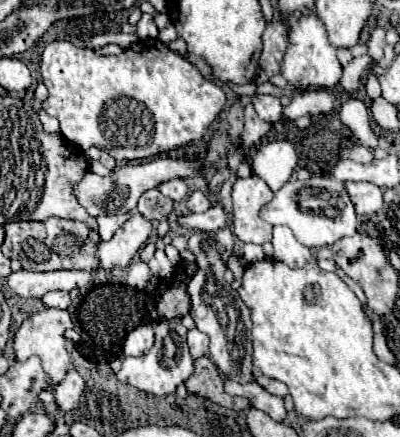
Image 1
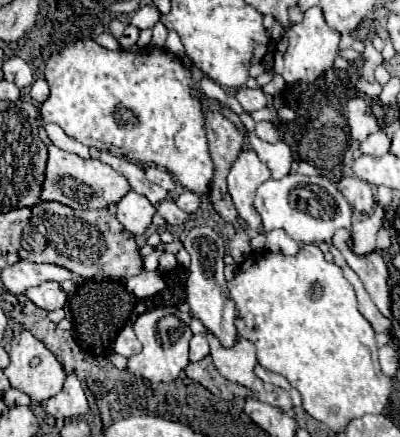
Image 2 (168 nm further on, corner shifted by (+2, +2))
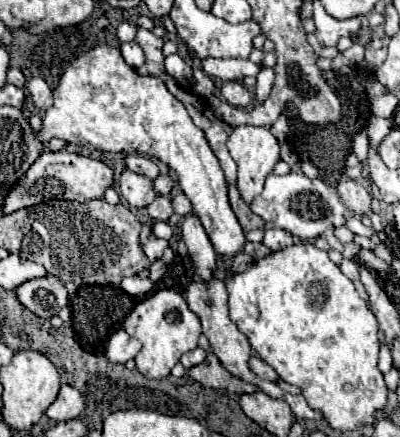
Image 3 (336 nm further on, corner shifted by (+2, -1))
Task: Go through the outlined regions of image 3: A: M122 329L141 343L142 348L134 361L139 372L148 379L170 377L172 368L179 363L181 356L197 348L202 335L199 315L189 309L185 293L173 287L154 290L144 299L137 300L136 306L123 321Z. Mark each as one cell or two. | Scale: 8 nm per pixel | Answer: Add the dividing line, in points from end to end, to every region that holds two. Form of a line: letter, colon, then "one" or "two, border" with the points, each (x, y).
A: one

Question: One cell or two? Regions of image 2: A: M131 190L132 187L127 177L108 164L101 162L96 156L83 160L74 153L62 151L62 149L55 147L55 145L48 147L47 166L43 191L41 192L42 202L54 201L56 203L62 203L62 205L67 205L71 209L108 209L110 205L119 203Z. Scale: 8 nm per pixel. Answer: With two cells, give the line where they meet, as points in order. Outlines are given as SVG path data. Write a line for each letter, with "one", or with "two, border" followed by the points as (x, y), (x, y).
A: one

